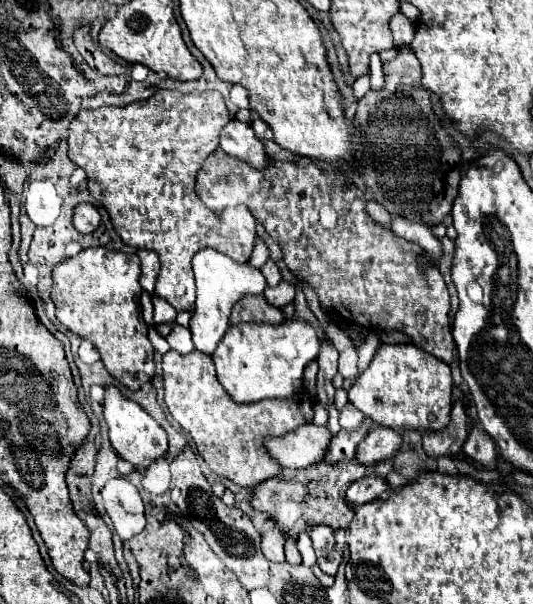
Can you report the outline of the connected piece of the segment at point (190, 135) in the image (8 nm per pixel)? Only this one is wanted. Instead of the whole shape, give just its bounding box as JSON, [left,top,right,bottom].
[68,91,256,311]

